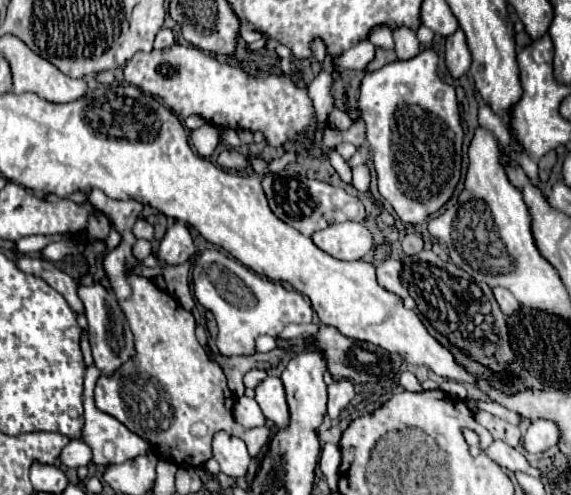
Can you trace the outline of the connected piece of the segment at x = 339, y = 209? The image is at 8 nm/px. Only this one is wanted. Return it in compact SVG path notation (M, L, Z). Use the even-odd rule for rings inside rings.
M251 155L251 167L253 171L263 175L263 191L267 195L269 207L271 211L283 219L287 225L295 227L297 231L301 231L305 237L311 237L315 231L321 231L325 227L329 227L331 223L343 223L343 221L363 221L365 219L365 207L363 203L349 195L345 189L341 187L333 187L325 181L319 179L309 179L305 175L299 175L291 169L283 169L279 173L269 173L269 163L257 155Z

